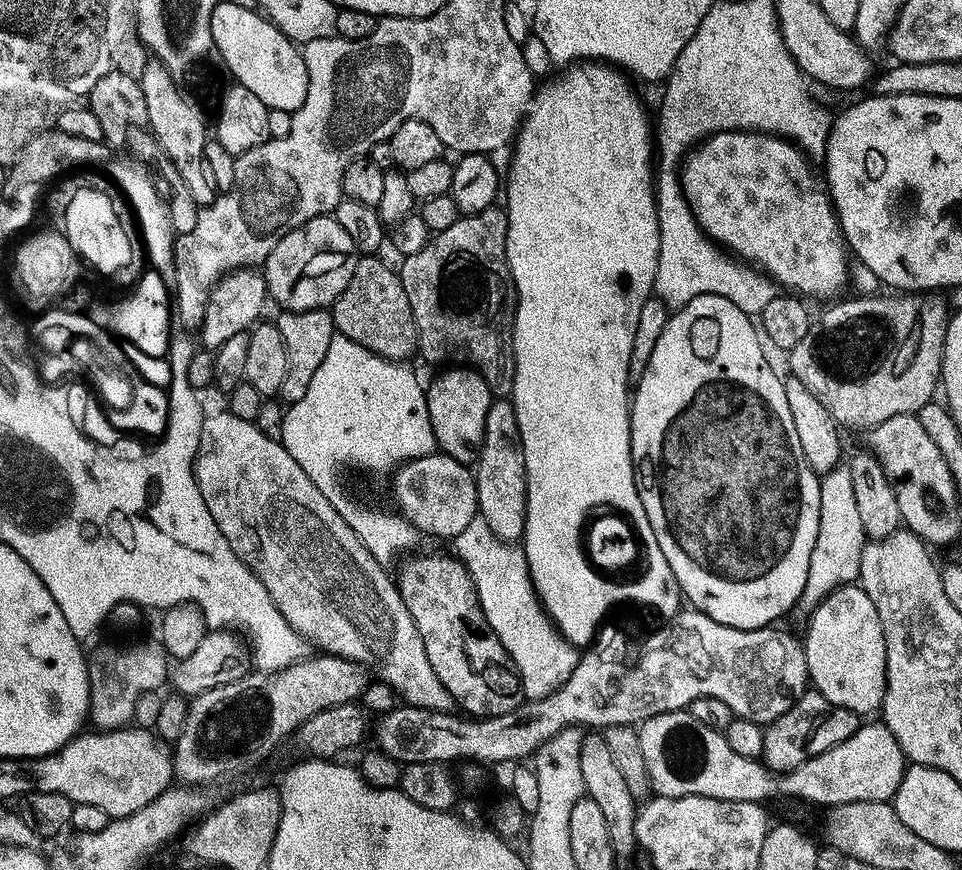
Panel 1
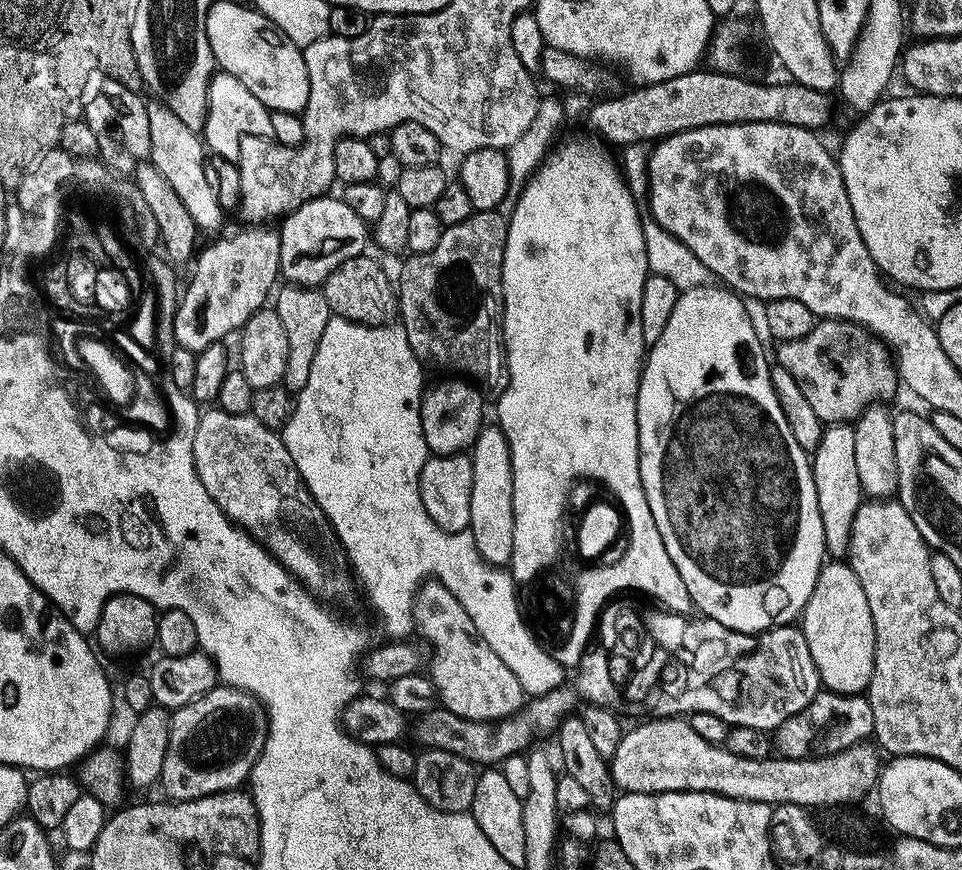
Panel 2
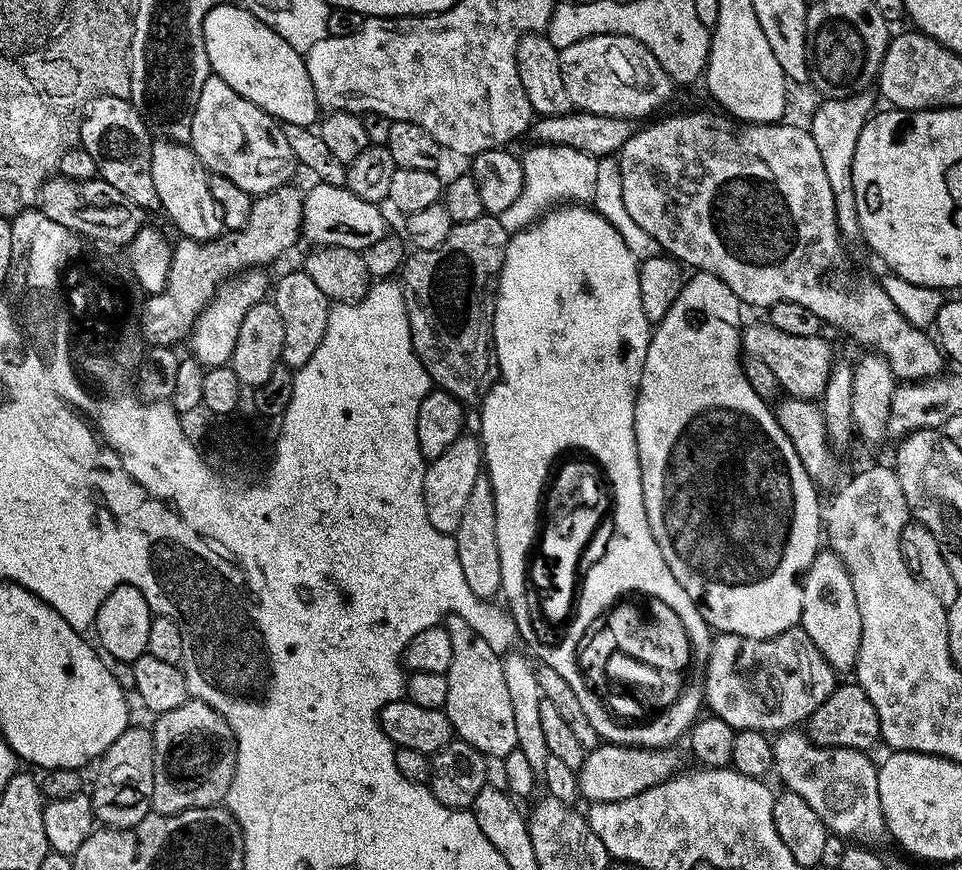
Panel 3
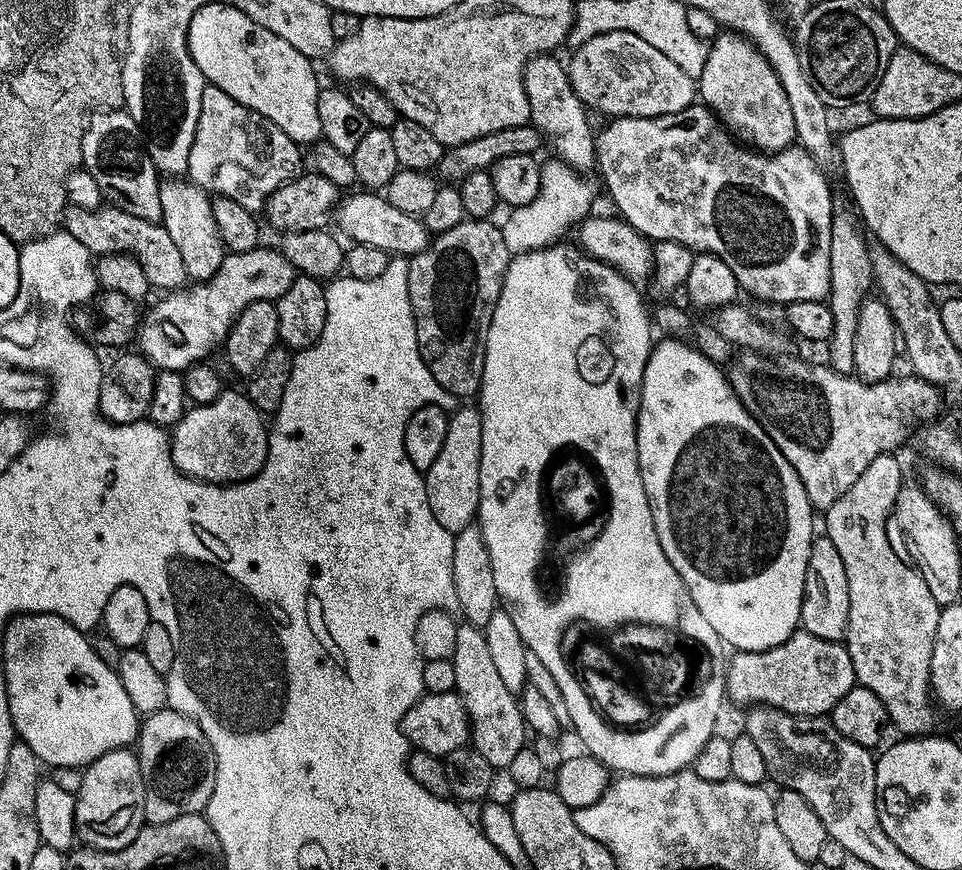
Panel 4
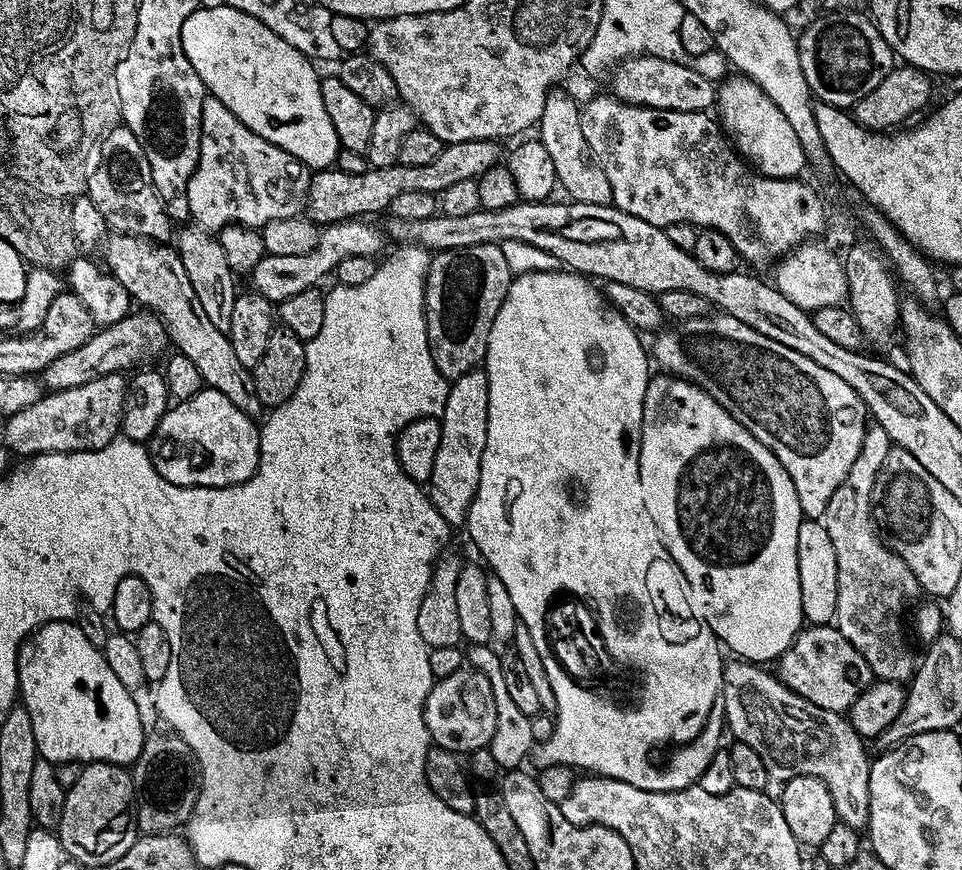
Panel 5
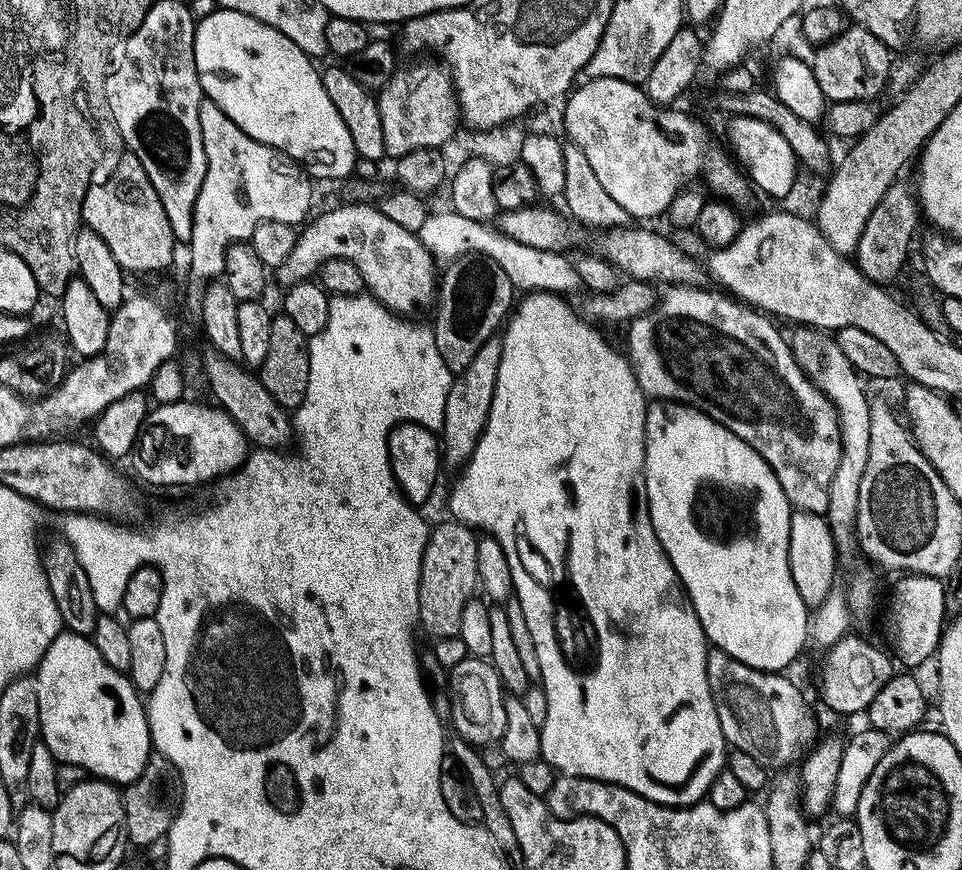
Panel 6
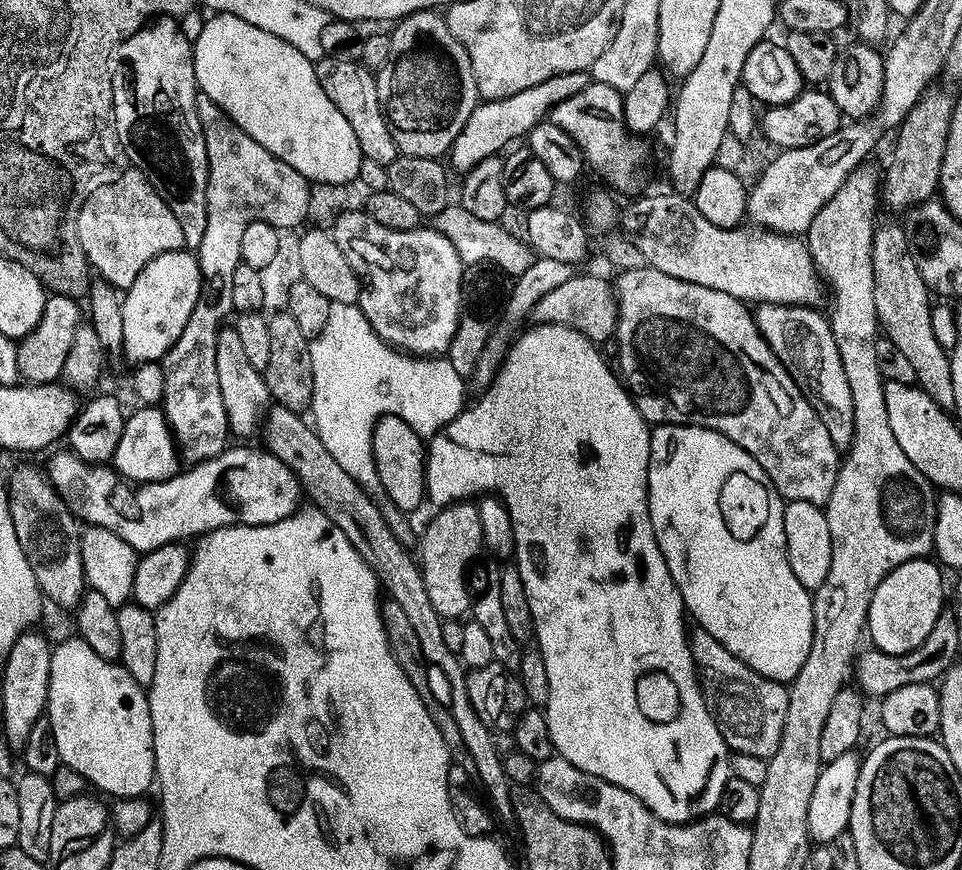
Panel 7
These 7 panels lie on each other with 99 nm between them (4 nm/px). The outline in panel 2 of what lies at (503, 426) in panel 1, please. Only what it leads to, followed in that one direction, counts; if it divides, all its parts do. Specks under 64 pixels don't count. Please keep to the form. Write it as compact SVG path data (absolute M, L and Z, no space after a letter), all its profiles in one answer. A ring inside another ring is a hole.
M498 426L481 428L470 449L474 486L470 486L470 522L467 531L474 538L474 546L486 563L508 566L514 548L514 508L512 506L512 467L510 446Z

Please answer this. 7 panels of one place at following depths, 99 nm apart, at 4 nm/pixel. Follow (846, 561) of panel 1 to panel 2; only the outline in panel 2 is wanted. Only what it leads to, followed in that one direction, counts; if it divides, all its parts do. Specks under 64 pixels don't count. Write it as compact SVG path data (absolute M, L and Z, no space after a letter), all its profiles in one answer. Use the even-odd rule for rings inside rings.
M847 424L827 425L819 444L811 453L814 490L818 494L818 510L822 514L824 550L829 557L844 558L848 554L850 530L862 503L858 465L854 461L854 426Z

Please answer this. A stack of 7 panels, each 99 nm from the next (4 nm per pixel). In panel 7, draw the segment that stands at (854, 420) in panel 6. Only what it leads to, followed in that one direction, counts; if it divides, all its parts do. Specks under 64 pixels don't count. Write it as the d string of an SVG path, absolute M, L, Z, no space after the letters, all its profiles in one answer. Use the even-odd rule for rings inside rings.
M759 303L753 316L760 335L790 374L801 394L822 419L837 451L847 451L853 438L853 394L842 365L841 351L833 336L831 321L812 306Z

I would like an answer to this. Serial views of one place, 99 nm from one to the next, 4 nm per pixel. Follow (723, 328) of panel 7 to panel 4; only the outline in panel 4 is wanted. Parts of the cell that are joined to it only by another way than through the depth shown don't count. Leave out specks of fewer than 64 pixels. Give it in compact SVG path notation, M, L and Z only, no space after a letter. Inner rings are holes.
M747 350L741 351L738 358L742 360L742 368L733 363L726 372L735 385L737 398L743 400L746 410L764 427L766 434L770 434L774 446L782 450L786 462L794 466L808 501L816 510L827 510L834 506L834 502L838 502L838 498L842 498L842 494L846 494L846 490L858 482L862 470L866 470L874 458L895 453L895 448L907 438L908 427L914 420L932 422L939 417L936 415L940 412L941 389L915 374L907 374L901 380L889 378L879 380L877 384L865 384L855 375L838 373L824 362L807 364L804 360L784 360ZM758 386L772 390L765 394L764 399L756 394L745 394L748 388Z

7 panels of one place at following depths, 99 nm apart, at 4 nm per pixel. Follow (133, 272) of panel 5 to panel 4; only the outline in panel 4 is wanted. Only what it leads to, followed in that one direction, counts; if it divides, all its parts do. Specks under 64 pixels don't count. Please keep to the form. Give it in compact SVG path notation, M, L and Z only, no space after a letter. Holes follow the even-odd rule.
M104 204L97 211L69 205L63 214L62 226L86 252L92 252L94 256L125 253L135 258L142 266L151 287L164 288L160 290L180 290L185 287L186 281L189 279L186 266L182 262L182 254L178 254L178 246L174 246L174 238L170 238L170 234L165 230L163 223L154 220L138 220L131 224L126 212L115 204Z

